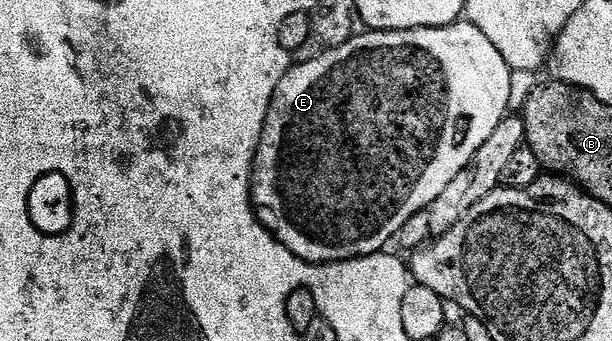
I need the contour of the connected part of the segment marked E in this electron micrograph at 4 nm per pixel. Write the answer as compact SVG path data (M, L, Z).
M466 20L457 21L451 26L418 26L415 30L367 30L366 32L359 32L345 44L324 49L323 53L318 54L313 60L308 62L300 61L298 64L292 65L291 69L285 72L281 84L277 84L277 92L269 104L267 123L255 153L253 201L260 222L263 223L266 230L275 235L275 239L278 242L285 248L289 248L289 252L293 252L298 258L306 262L314 262L316 264L349 262L353 258L364 258L370 254L380 253L386 247L383 245L386 242L390 243L394 239L395 234L401 232L401 228L405 228L405 220L409 220L409 216L417 216L417 212L428 209L431 202L437 200L437 196L441 196L441 192L445 192L445 188L449 188L449 184L453 184L453 180L457 180L457 176L471 163L473 156L481 148L481 144L485 144L485 140L489 140L489 136L493 136L497 124L501 124L504 118L508 117L509 110L507 110L507 105L511 102L511 78L513 78L513 72L505 64L501 52L497 52L497 48L493 48L493 44L489 44L489 36L485 36L485 32L481 32L481 28L477 28L473 23Z

